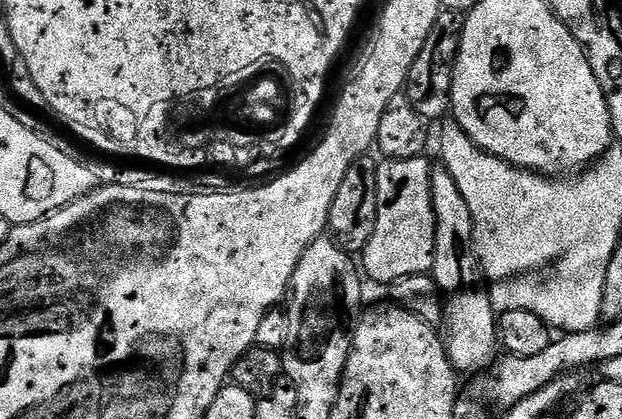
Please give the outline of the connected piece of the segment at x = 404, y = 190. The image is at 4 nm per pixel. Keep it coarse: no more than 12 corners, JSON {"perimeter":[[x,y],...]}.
{"perimeter":[[432,160],[377,166],[368,280],[426,275],[435,256]]}

